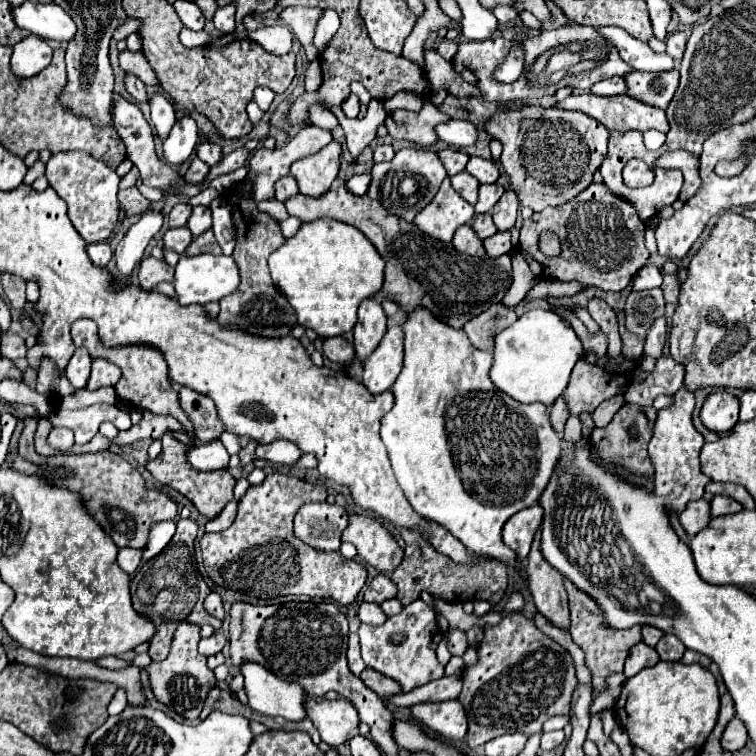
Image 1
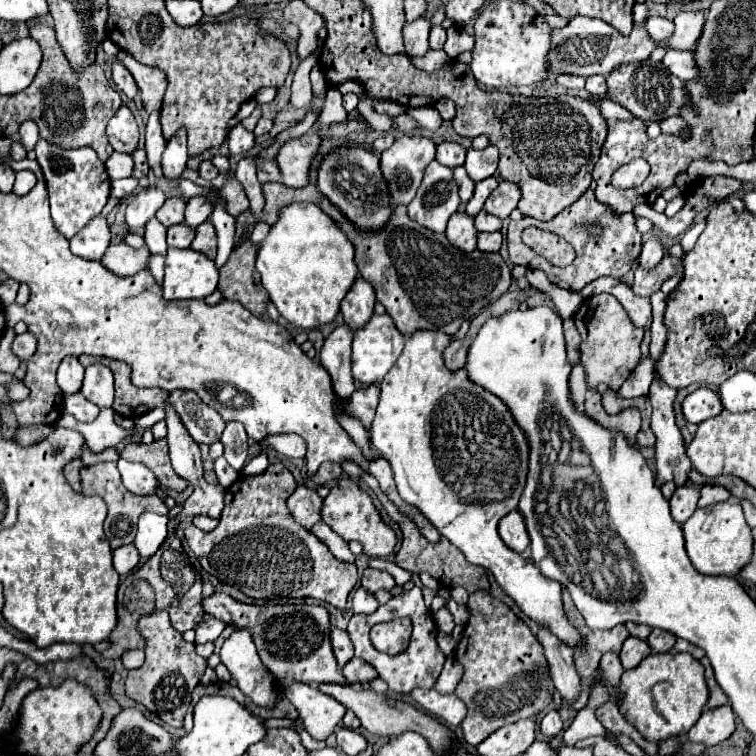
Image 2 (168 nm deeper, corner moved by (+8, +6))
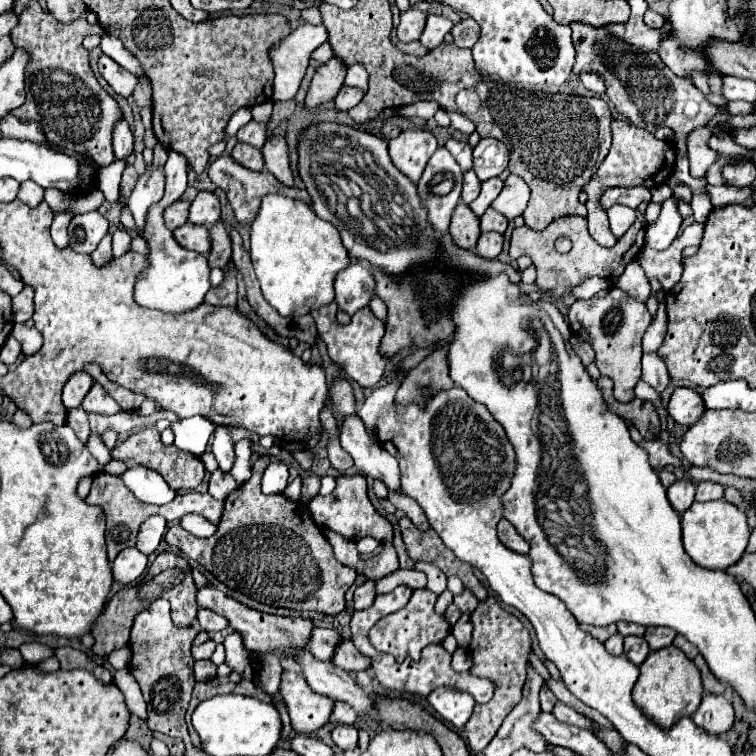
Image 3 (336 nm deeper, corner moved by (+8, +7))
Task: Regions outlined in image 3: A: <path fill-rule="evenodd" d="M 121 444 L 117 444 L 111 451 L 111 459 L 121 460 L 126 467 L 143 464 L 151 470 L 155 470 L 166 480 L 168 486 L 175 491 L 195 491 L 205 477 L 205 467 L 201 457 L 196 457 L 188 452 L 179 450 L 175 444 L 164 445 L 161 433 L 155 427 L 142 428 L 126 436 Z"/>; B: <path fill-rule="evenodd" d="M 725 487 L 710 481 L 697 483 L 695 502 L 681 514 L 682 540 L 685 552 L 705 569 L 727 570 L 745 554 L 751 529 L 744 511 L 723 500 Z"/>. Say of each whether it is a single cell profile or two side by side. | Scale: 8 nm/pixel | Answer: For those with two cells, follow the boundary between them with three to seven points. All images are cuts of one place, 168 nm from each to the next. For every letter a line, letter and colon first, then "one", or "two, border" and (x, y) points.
A: one
B: two, border (722, 499), (708, 501), (695, 502)

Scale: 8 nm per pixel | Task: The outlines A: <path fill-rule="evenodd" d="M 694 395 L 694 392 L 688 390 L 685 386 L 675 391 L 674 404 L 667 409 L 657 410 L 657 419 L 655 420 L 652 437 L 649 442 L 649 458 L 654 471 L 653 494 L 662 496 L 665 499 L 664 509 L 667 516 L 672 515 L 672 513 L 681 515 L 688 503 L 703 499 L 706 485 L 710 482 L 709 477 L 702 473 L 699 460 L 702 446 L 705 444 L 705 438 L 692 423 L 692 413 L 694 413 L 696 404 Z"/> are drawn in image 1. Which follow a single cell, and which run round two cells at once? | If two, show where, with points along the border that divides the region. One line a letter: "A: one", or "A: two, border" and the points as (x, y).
A: one

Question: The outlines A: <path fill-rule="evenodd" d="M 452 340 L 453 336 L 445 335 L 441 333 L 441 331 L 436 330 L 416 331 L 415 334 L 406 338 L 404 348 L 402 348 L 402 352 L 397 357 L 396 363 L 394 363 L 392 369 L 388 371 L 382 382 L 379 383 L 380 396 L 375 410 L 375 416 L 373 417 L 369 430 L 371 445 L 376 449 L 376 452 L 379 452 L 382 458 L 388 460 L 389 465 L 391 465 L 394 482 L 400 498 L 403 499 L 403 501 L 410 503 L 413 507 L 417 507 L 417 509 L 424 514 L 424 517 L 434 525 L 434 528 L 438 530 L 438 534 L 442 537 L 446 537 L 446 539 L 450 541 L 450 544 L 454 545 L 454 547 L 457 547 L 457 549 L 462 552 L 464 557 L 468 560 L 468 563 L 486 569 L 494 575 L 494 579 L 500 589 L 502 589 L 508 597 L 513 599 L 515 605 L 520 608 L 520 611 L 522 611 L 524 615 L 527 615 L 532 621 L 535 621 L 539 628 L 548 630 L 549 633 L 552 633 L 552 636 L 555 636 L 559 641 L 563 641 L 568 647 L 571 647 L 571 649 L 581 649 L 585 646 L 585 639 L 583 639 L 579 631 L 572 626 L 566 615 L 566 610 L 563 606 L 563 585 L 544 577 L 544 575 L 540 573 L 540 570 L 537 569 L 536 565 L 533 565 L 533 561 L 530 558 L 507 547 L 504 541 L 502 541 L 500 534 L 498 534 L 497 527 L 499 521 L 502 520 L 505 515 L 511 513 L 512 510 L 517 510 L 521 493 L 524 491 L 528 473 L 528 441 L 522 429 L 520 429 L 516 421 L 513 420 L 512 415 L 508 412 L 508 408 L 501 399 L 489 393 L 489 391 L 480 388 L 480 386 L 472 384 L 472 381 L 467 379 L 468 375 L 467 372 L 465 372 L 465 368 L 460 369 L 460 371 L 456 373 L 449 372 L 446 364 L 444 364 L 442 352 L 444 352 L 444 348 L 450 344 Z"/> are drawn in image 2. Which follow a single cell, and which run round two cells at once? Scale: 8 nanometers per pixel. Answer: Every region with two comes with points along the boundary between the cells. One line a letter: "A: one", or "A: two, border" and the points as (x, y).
A: one

